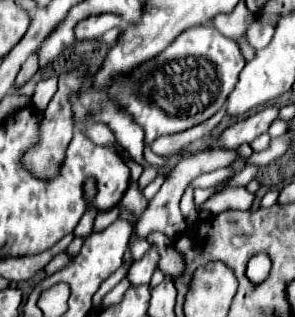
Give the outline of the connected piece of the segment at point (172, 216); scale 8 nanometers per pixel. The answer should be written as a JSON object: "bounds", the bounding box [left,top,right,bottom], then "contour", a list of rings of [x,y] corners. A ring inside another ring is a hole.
{"bounds":[135,150,237,240],"contour":[[[203,150],[203,152],[197,152],[193,156],[187,156],[187,158],[181,158],[181,162],[165,176],[165,182],[161,186],[161,190],[157,192],[157,196],[149,202],[147,206],[147,214],[141,216],[141,220],[137,222],[137,228],[135,228],[135,236],[141,238],[141,236],[147,236],[147,232],[153,232],[153,230],[159,230],[163,234],[167,234],[171,240],[181,236],[187,228],[185,224],[185,218],[179,210],[179,200],[183,196],[183,190],[189,186],[189,182],[193,178],[197,178],[199,174],[205,174],[205,172],[213,172],[217,168],[225,168],[229,162],[233,162],[237,158],[237,152],[229,152],[229,150],[221,150],[221,152],[209,152],[209,150]]]}

